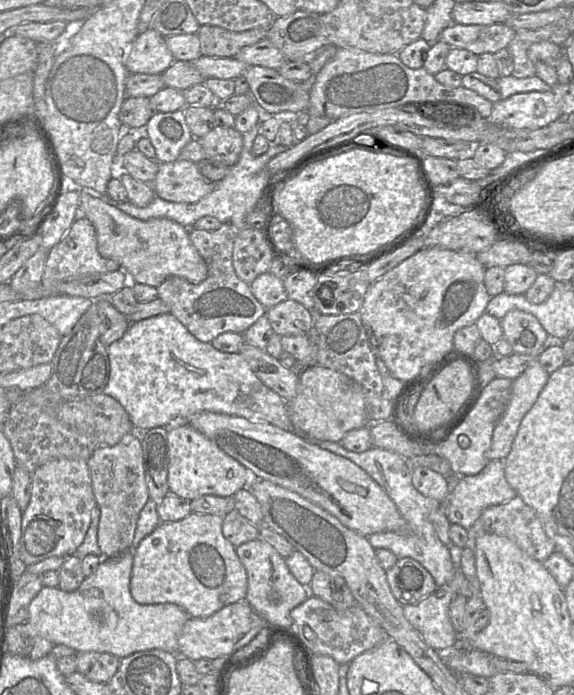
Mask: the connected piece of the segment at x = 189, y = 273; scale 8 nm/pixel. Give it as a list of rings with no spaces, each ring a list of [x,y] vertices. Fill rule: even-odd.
[[[80,190],[79,216],[87,218],[94,226],[100,255],[117,261],[130,282],[157,288],[170,277],[181,277],[198,284],[207,277],[207,265],[190,240],[190,229],[168,218],[153,218],[142,221],[133,218],[114,206],[111,200],[88,190]]]

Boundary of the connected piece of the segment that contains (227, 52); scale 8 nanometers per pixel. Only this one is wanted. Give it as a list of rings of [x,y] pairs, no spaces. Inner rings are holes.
[[[201,25],[197,34],[201,52],[209,57],[234,57],[243,47],[250,46],[266,38],[268,28],[255,28],[233,32],[213,25]]]

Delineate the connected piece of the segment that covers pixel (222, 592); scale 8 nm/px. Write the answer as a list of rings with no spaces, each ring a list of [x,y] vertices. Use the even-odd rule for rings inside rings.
[[[191,513],[175,522],[160,523],[133,549],[130,593],[139,604],[173,603],[182,607],[191,618],[211,616],[223,607],[244,600],[247,593],[247,572],[233,546],[222,533],[222,515]]]

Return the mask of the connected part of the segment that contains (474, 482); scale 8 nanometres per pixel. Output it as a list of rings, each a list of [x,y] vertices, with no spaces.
[[[493,459],[477,474],[463,476],[449,493],[447,518],[451,523],[468,529],[486,508],[510,501],[517,495],[505,477],[504,459]]]

